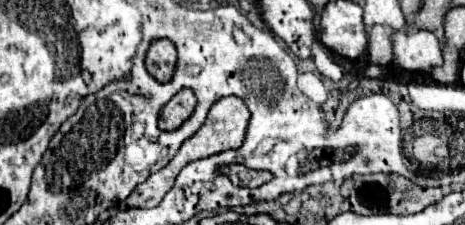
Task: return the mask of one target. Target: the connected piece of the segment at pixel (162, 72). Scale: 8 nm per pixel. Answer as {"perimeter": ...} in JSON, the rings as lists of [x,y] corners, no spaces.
{"perimeter":[[[160,38],[160,40],[152,40],[150,48],[146,52],[146,70],[158,80],[158,82],[166,82],[172,78],[174,74],[174,66],[176,66],[176,48],[170,40]]]}

